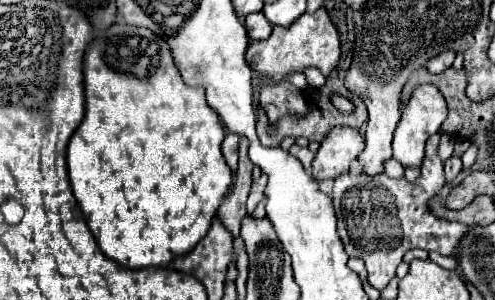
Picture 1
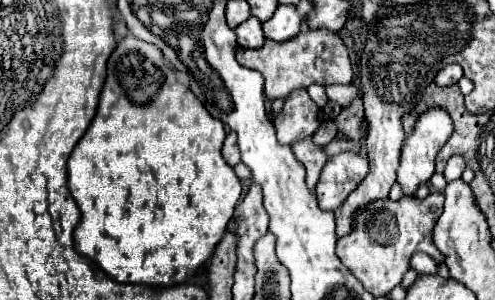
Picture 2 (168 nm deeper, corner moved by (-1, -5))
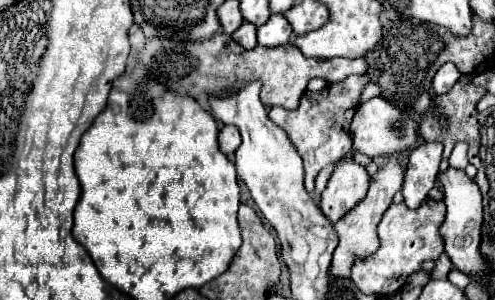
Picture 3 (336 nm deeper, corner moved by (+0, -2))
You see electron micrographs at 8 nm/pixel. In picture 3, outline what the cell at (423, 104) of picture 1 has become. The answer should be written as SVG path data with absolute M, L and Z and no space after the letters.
M423 142L409 154L409 164L403 180L403 196L409 208L417 210L427 200L431 188L437 182L441 154L441 142Z

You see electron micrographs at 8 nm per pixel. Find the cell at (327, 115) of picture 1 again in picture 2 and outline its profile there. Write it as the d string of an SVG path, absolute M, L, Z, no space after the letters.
M356 97L350 105L342 107L338 115L338 135L350 141L360 141L364 137L364 109L362 109L362 99Z

